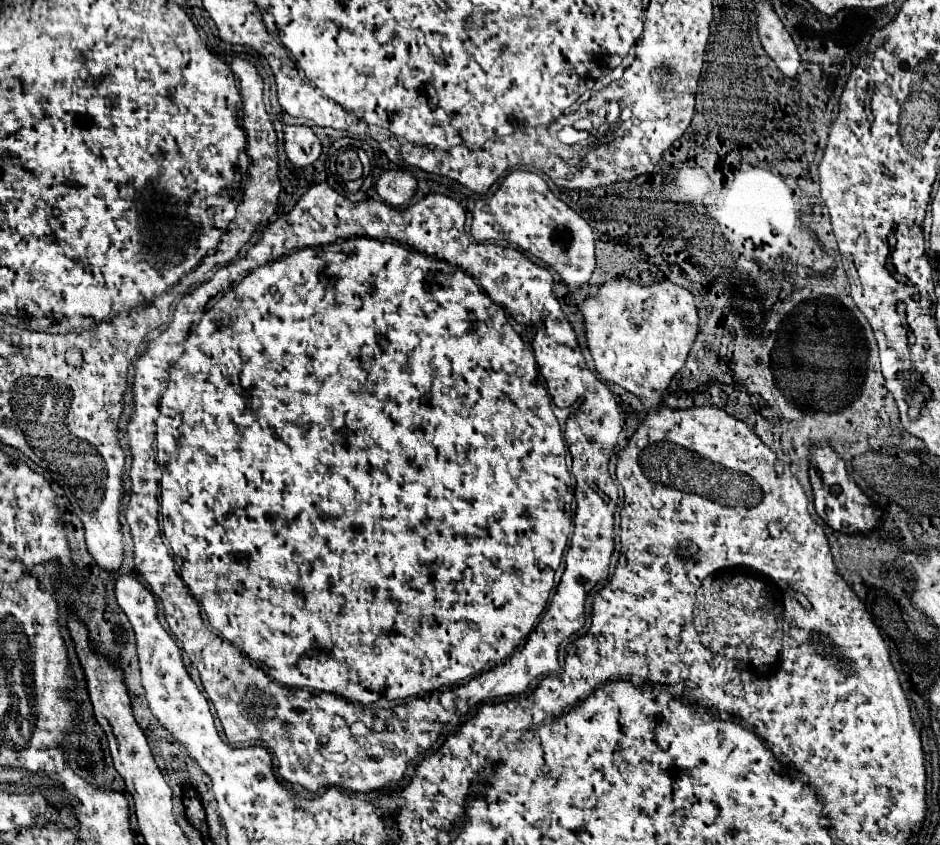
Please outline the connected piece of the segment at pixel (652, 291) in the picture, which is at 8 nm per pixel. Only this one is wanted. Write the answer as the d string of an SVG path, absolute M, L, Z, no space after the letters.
M614 279L598 287L598 297L590 297L582 313L588 349L598 373L640 401L662 399L674 373L686 363L688 351L698 335L694 297L670 281L638 285L630 279Z

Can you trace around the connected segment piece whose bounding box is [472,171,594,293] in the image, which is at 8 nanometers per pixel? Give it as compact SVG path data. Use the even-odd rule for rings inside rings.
M512 171L494 195L476 201L472 217L472 237L476 241L506 241L520 247L550 265L570 293L588 283L594 271L594 233L588 223L576 223L576 211L560 201L540 175Z

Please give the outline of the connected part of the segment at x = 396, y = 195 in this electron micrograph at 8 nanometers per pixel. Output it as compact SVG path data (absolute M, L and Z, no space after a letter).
M388 169L376 181L378 195L392 207L400 207L414 197L418 181L410 169Z

